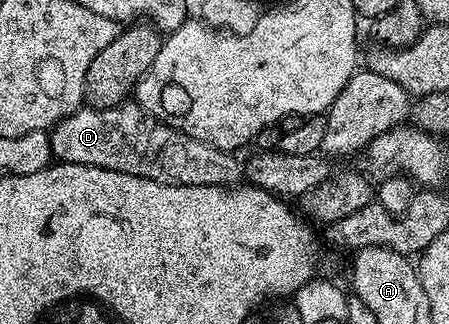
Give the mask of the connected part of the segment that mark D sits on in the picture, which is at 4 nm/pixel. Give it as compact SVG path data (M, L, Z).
M127 101L112 109L96 110L83 106L64 118L50 132L50 148L59 162L104 168L129 173L162 184L200 185L201 187L234 187L244 177L244 167L235 154L216 149L207 142L180 133L152 118L136 101Z

